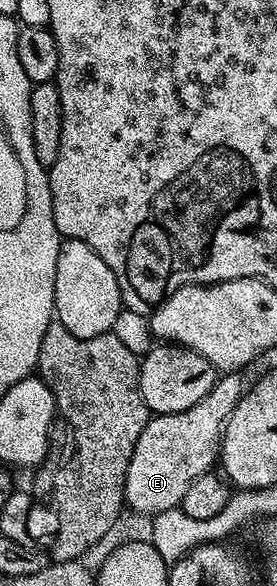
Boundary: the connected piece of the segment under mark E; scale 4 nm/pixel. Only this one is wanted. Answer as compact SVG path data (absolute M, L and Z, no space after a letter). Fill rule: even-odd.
M237 373L222 374L207 397L195 401L191 409L150 418L143 433L139 433L139 441L135 441L131 465L127 465L125 507L128 510L152 517L181 506L183 493L187 493L195 480L212 468L209 467L212 463L214 466L218 462L225 426L243 394L241 377Z

